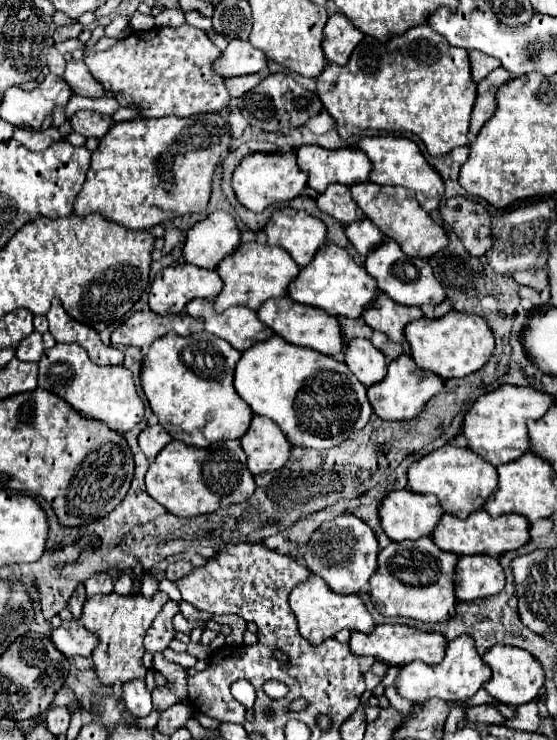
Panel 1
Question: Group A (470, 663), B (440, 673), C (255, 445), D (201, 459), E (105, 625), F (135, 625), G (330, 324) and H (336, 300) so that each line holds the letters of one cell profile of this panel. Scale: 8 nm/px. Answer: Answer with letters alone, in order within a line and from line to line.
A B
C
D
E F
G
H

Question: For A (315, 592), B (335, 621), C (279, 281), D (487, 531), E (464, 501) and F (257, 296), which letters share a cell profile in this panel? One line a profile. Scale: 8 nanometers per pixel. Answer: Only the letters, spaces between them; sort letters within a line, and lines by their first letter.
A B
C F
D
E

